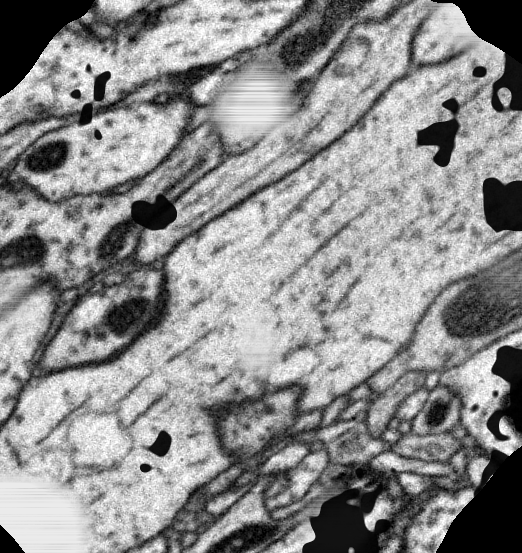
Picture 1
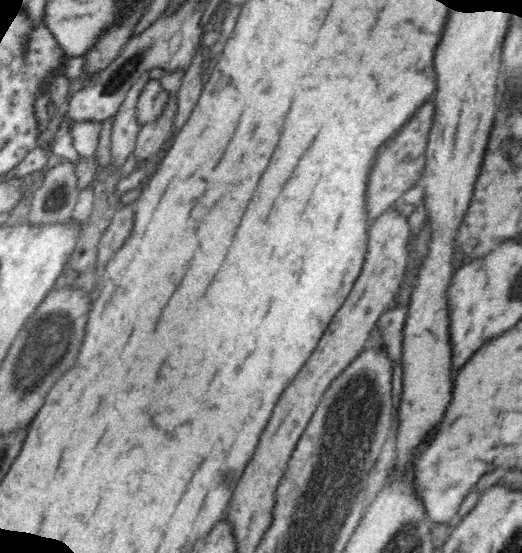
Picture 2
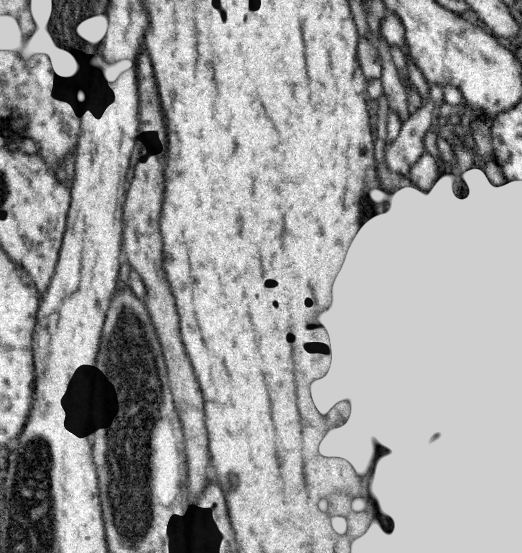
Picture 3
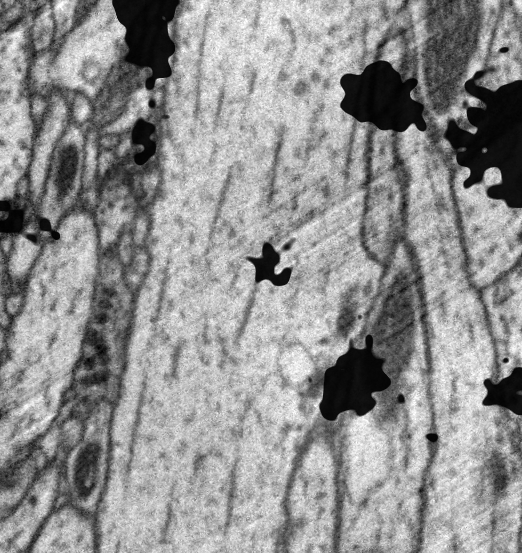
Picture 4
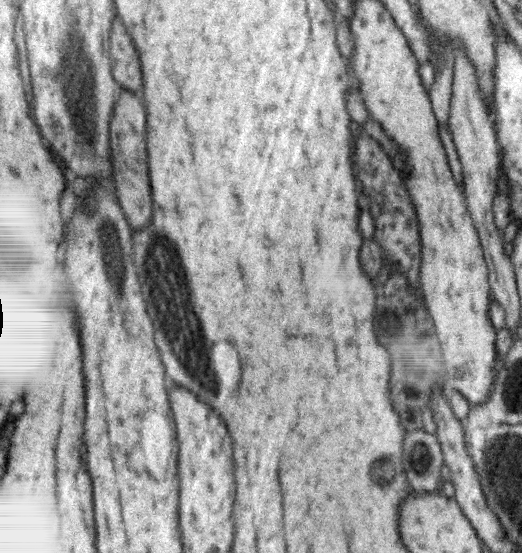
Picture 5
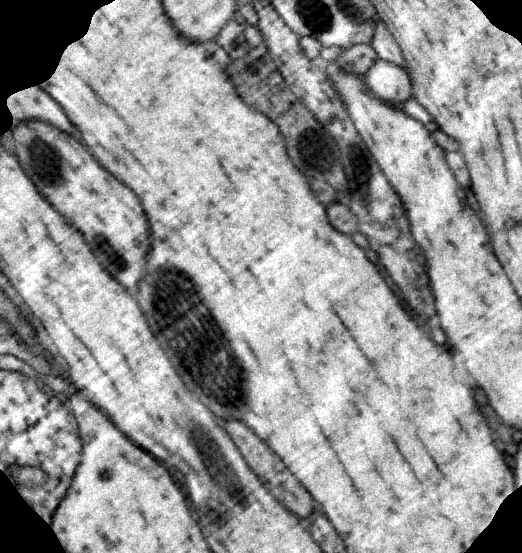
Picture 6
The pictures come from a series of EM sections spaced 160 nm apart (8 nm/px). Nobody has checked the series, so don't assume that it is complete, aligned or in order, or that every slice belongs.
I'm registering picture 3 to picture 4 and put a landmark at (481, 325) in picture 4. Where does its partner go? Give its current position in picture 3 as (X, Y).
(40, 325)

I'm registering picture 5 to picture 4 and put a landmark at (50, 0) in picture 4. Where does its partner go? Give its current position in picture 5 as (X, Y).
(471, 0)

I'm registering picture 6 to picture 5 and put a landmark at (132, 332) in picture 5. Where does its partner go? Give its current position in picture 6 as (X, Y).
(132, 329)

